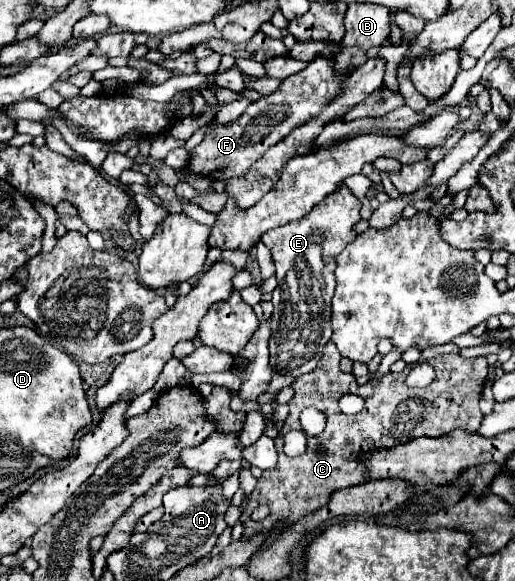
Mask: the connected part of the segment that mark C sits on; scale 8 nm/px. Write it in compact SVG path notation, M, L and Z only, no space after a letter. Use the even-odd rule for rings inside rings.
M327 343L317 369L311 371L309 375L303 375L301 379L295 379L293 383L295 397L289 401L291 413L275 439L275 447L279 453L277 465L263 473L255 491L249 497L249 503L243 507L243 513L239 517L239 521L243 523L243 539L251 539L253 535L267 531L267 537L263 541L263 547L267 547L279 537L279 533L289 529L307 513L313 513L315 509L327 505L333 491L365 483L367 469L359 459L361 453L383 447L395 447L401 443L409 443L417 437L441 437L455 429L477 431L483 421L479 399L483 383L487 381L487 367L489 367L487 359L441 355L429 359L427 363L437 373L435 381L427 389L409 389L405 385L409 367L405 367L405 371L401 373L387 373L381 379L357 385L351 373L343 373L339 369L339 351L335 349L333 343ZM343 393L357 393L359 397L363 397L365 409L353 417L341 413L337 403ZM309 405L325 413L327 427L321 435L309 437L309 445L303 455L287 457L283 453L283 435L293 429L299 429L299 415ZM259 505L267 505L271 509L271 515L261 523L253 523L249 515Z

